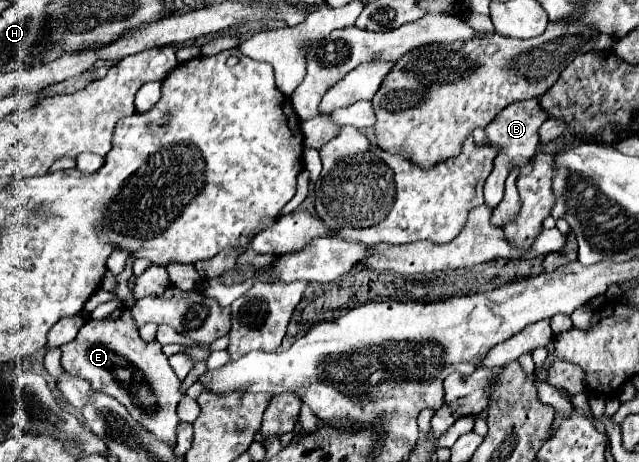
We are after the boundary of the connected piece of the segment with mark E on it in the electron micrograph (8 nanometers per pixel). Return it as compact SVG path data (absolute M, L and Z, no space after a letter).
M127 307L113 311L101 321L87 321L77 337L61 345L61 365L71 375L89 381L95 391L101 391L127 407L127 411L149 429L157 439L175 443L175 429L180 422L177 403L184 396L181 381L169 367L159 341L145 343L135 327L135 319Z

